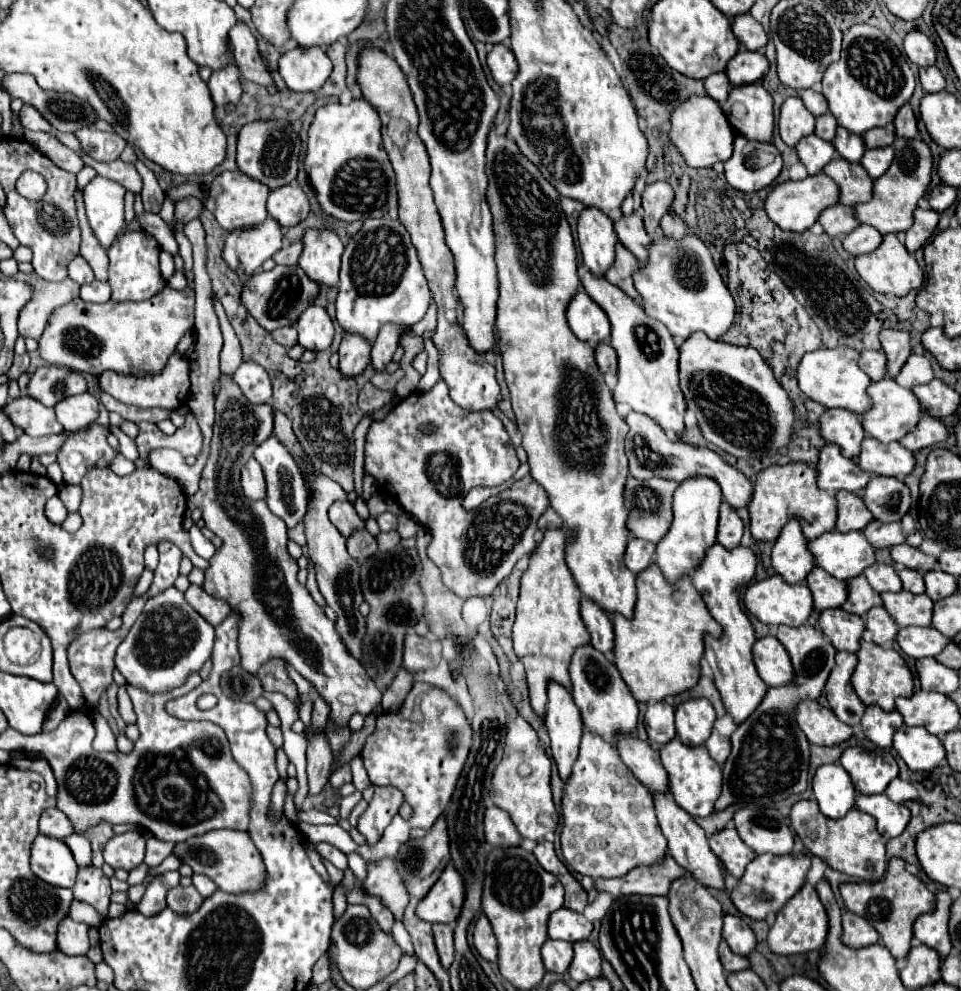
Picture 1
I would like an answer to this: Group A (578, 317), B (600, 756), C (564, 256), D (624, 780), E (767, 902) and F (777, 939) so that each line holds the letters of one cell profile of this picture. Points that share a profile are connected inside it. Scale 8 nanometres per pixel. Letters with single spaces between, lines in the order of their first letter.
A
B D
C
E
F

